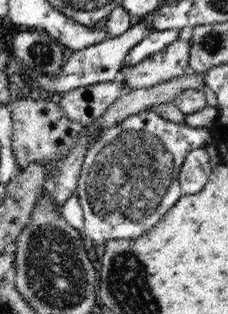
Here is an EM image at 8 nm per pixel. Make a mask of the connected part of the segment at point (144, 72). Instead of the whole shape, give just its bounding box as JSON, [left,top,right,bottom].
[120,36,191,90]

